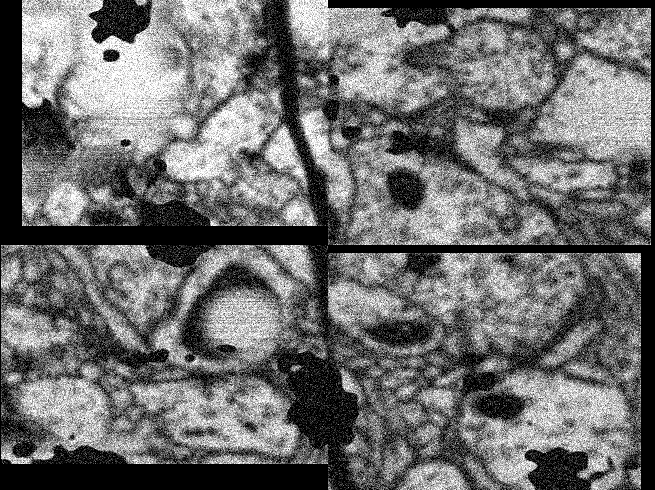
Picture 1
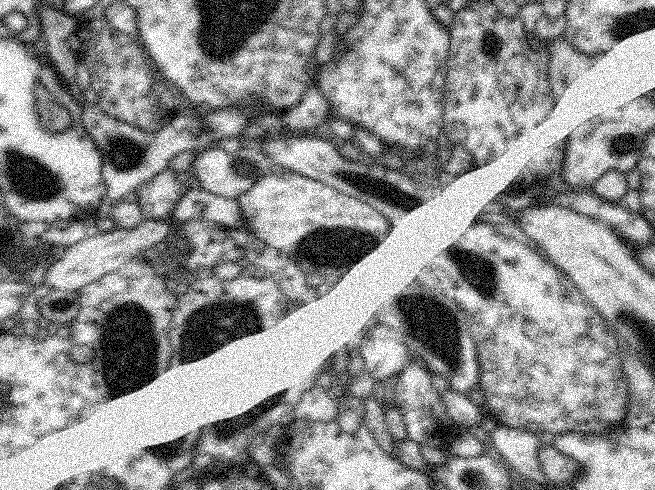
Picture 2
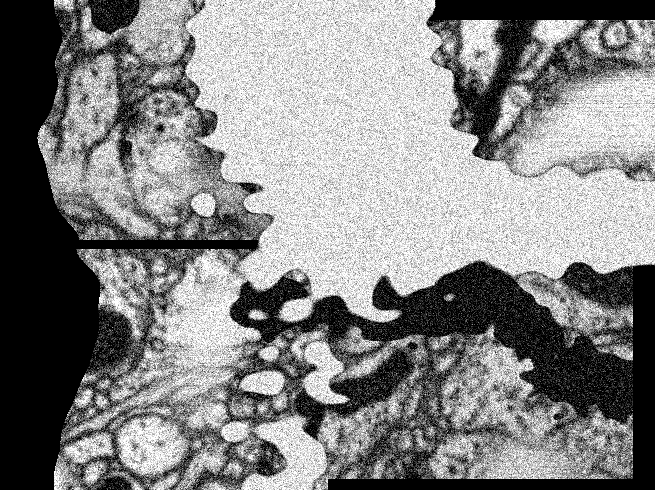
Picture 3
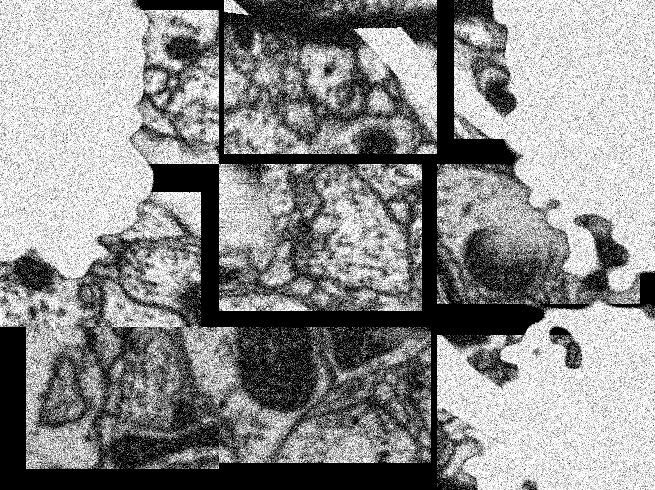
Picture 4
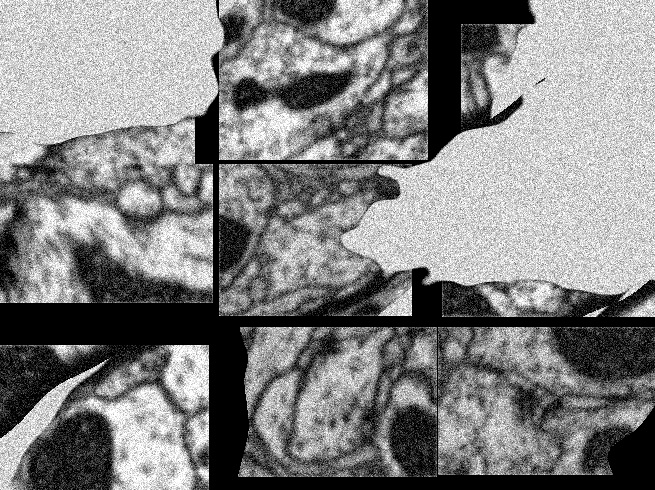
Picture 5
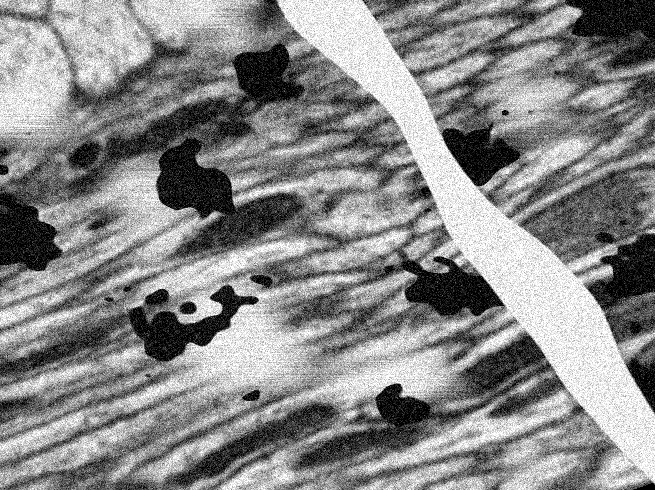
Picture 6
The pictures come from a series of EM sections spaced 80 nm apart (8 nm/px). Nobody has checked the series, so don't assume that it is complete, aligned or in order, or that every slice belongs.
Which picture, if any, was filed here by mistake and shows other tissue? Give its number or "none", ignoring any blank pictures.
6

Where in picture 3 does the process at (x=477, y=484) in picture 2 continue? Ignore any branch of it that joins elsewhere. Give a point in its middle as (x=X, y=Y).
(x=209, y=419)

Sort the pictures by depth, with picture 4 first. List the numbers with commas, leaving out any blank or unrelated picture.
4, 2, 3, 5, 1

